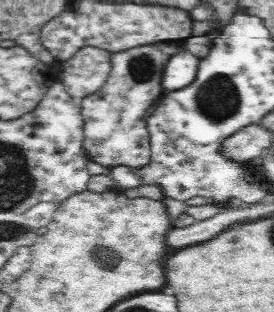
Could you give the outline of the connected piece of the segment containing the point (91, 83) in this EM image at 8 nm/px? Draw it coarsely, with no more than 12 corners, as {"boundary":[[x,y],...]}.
{"boundary":[[83,46],[59,62],[76,100],[101,89],[111,52]]}

